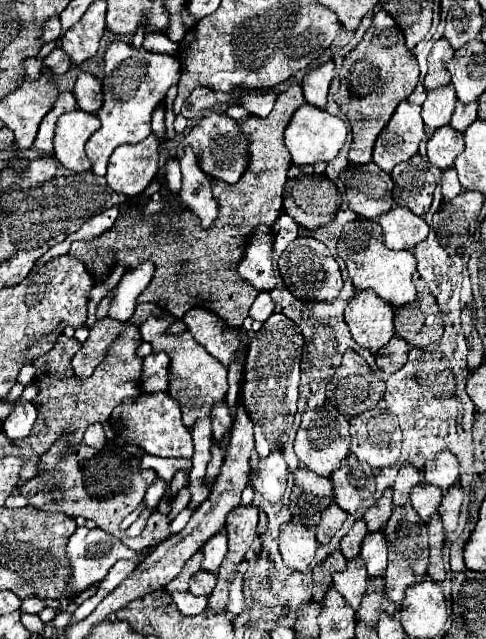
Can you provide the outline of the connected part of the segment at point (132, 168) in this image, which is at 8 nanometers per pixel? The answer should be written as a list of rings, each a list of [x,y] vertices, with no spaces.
[[[153,135],[137,145],[121,145],[113,151],[107,165],[107,185],[121,195],[135,197],[145,191],[157,173],[159,143]]]

